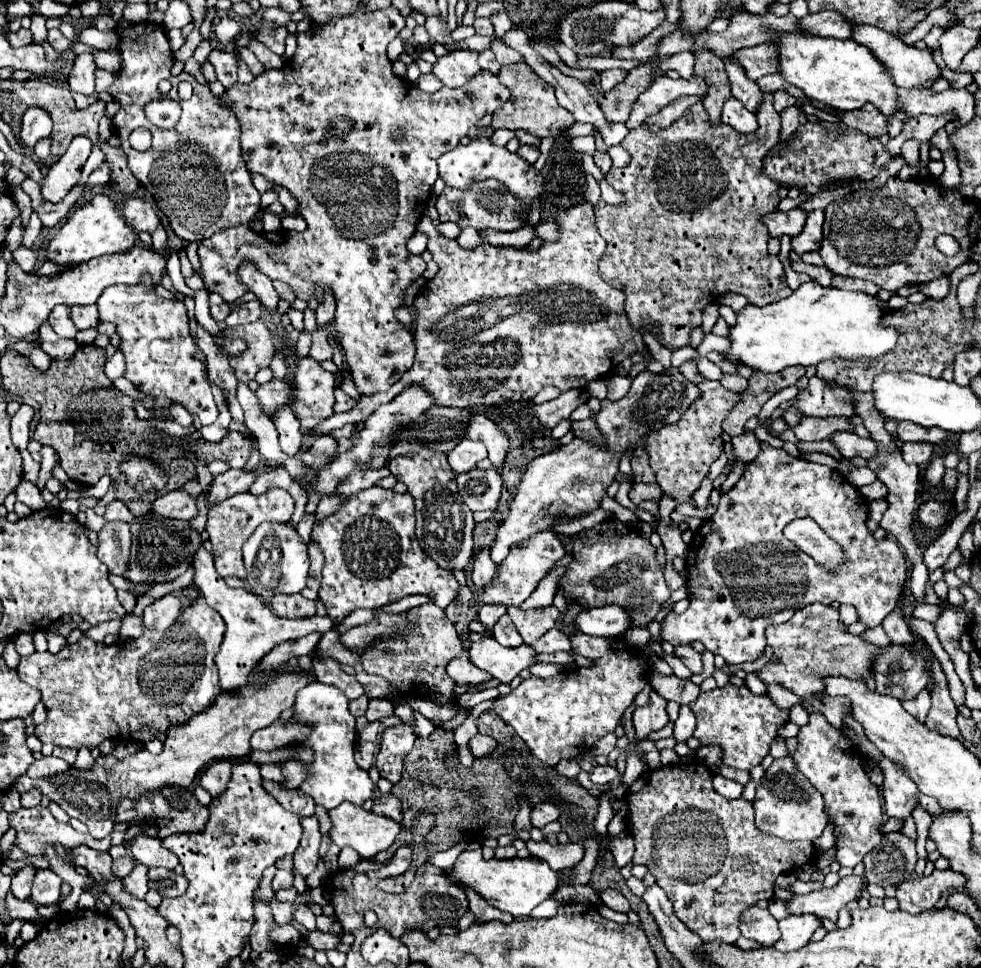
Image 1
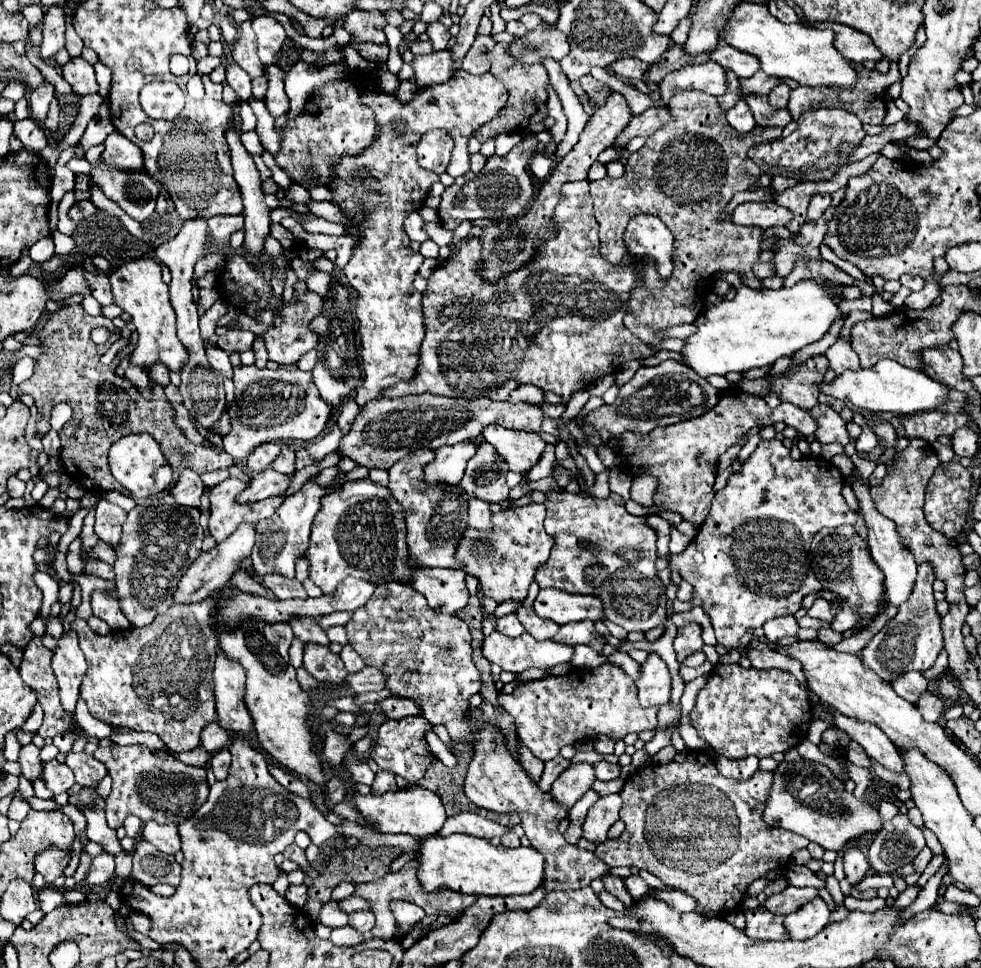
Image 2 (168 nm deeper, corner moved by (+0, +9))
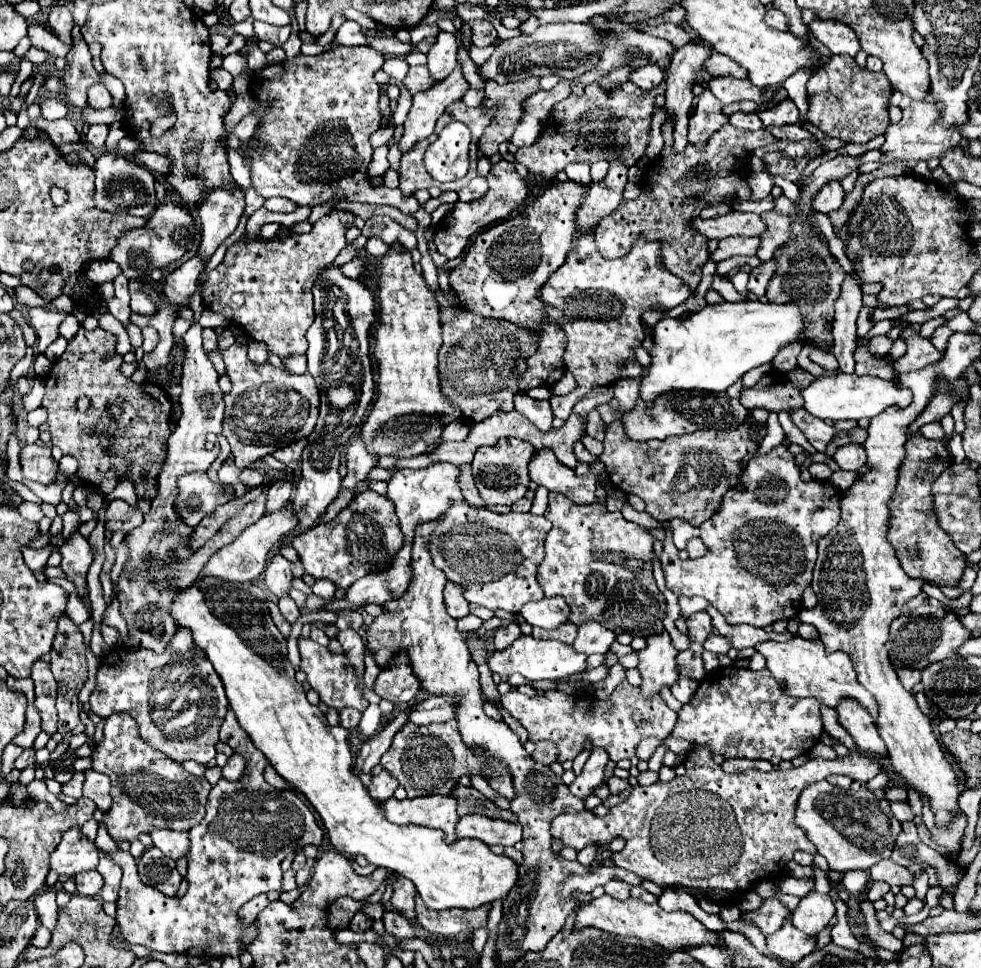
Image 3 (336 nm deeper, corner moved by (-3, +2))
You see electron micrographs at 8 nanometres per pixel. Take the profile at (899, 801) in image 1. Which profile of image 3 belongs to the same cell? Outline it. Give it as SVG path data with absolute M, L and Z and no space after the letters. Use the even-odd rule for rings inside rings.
M841 699L841 703L835 707L839 725L853 737L857 747L865 753L885 757L887 749L883 747L883 739L879 739L879 731L873 723L873 717L863 711L863 705L855 699Z

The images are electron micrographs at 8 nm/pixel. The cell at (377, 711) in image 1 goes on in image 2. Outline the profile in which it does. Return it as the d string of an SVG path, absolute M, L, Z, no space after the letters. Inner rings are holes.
M392 696L392 698L382 700L380 706L382 706L382 712L394 720L400 720L404 716L416 716L416 704L412 704L412 700L408 698Z

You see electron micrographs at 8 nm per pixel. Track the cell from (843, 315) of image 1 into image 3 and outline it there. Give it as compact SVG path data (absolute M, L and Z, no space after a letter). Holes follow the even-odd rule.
M743 301L743 303L719 303L719 305L705 305L699 313L693 313L685 321L665 317L653 327L653 347L649 349L651 365L649 371L641 377L641 393L645 407L653 407L655 399L671 393L671 391L709 391L721 393L737 379L741 379L753 367L773 361L777 351L785 347L789 341L801 339L803 331L803 317L795 303L775 305L763 301Z

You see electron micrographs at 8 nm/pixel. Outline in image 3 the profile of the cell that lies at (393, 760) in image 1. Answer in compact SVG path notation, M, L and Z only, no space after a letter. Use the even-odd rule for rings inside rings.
M457 721L435 723L435 725L413 725L407 723L395 737L389 751L381 757L381 767L399 781L399 785L407 791L407 797L421 797L421 795L447 795L457 787L463 775L481 775L491 789L495 789L501 797L513 799L515 787L511 781L511 771L507 765L499 761L487 761L491 773L483 771L485 757L483 753L471 751L457 729ZM487 773L487 775L485 775Z

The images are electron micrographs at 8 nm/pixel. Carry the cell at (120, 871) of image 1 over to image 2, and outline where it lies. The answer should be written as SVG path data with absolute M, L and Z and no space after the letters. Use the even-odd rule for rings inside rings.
M104 852L104 854L96 856L96 858L92 860L92 868L90 868L88 876L86 876L88 886L106 884L106 882L114 876L114 868L116 868L116 864L114 864L114 856L112 856L112 854Z

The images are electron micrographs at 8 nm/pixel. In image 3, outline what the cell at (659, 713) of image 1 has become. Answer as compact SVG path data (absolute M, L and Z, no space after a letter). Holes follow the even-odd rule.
M667 631L659 635L645 637L647 647L637 651L639 673L643 677L641 691L651 697L661 691L663 685L673 685L677 681L677 649L671 643Z

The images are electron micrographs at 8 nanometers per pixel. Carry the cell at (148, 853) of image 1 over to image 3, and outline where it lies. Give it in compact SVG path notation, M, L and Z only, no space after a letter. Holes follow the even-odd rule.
M159 829L151 833L153 845L161 849L167 857L179 859L185 857L189 851L189 837L185 831L171 831L171 829Z

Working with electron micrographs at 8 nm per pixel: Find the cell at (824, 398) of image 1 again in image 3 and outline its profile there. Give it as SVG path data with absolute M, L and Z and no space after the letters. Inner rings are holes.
M793 369L789 373L775 373L765 375L761 381L757 381L755 387L743 387L739 401L743 407L751 409L767 409L767 411L791 411L795 407L803 407L803 399L799 399L799 391L807 387L815 379L805 369Z

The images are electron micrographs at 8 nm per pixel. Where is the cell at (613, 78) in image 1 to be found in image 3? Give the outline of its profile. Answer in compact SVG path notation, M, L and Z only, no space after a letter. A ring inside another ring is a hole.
M647 65L631 73L631 83L641 89L655 89L663 83L663 69L659 65Z

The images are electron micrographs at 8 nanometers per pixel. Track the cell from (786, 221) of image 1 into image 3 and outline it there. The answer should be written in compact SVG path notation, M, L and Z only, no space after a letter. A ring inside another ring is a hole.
M731 211L713 219L691 219L691 227L707 239L725 237L759 237L763 233L763 219L755 213Z

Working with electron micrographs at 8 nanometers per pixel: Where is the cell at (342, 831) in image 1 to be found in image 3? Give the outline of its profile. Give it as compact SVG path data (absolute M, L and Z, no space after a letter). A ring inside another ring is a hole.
M431 795L431 797L415 797L415 799L387 799L381 803L387 819L397 825L423 825L431 829L441 829L447 833L447 841L457 841L455 825L459 823L457 815L457 799L451 795Z

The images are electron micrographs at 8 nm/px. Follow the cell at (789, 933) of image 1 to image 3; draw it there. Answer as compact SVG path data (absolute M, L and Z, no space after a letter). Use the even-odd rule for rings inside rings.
M811 891L811 895L805 895L799 901L797 909L791 913L791 921L803 933L815 935L827 927L833 915L835 915L835 903L831 895L821 895L817 891Z

